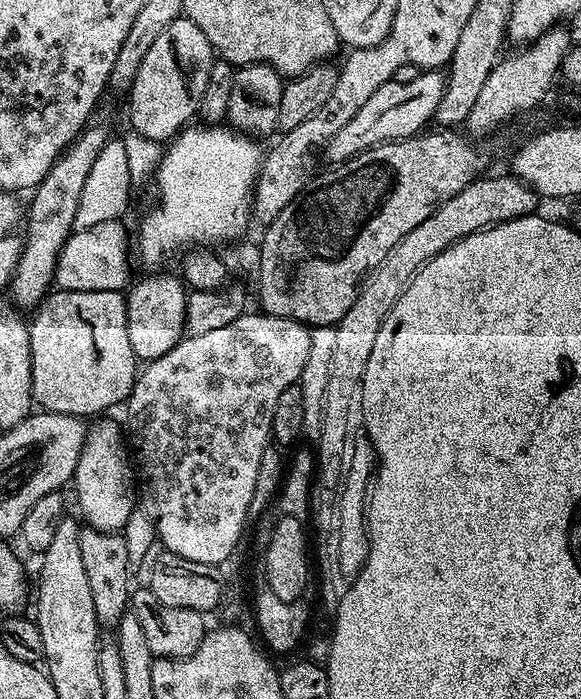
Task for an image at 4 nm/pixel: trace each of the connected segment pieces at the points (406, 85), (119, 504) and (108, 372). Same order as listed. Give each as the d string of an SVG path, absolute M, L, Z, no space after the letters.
M440 70L421 71L414 82L398 82L391 80L386 86L374 93L363 106L330 138L330 142L324 147L324 156L332 159L333 165L343 164L345 160L354 158L367 148L373 148L379 144L389 144L395 140L409 140L417 135L425 126L433 123L433 116L438 110L438 104L442 101L445 87L445 73Z
M100 418L95 421L96 424L87 429L86 435L84 437L84 445L80 451L80 457L78 458L78 466L76 467L76 474L74 477L74 485L76 484L76 500L80 503L80 512L79 515L82 517L83 523L89 528L97 528L99 532L114 532L119 533L126 526L126 522L130 518L132 512L137 511L138 508L138 480L134 475L134 464L130 459L130 449L126 443L126 432L122 427L121 421L120 424L116 420L104 420L108 418Z
M53 291L40 301L31 313L30 366L32 367L32 399L45 412L57 412L81 418L99 417L115 404L123 405L138 375L138 361L130 346L130 333L126 331L126 306L123 291L62 292Z

